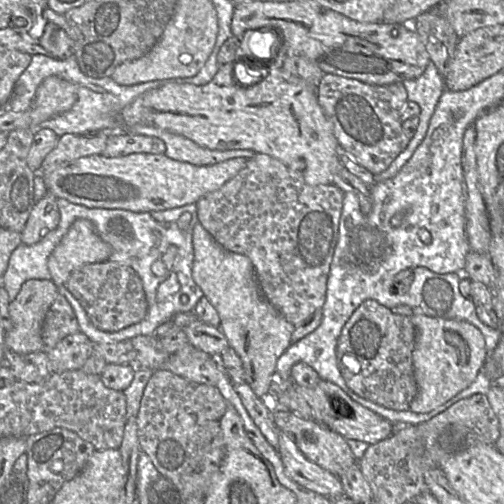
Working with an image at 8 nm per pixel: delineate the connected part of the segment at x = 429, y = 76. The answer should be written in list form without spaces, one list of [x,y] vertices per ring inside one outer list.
[[[431,62],[418,78],[405,80],[402,83],[407,91],[408,101],[417,103],[421,109],[419,125],[407,147],[394,159],[390,166],[385,171],[374,175],[375,183],[393,178],[412,157],[425,138],[431,117],[445,91],[444,78]]]

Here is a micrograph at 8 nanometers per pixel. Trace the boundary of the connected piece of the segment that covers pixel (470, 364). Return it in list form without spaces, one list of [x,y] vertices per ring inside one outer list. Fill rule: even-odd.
[[[419,314],[413,315],[411,322],[416,333],[412,363],[418,392],[409,410],[424,414],[445,404],[469,387],[483,369],[488,350],[482,333],[467,321]]]

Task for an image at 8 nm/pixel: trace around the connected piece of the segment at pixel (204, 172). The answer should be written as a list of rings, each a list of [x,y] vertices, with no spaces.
[[[134,153],[115,158],[95,154],[63,163],[45,173],[43,180],[48,191],[73,204],[151,213],[196,203],[236,176],[247,160],[235,158],[213,165],[196,166],[173,160],[165,154]]]

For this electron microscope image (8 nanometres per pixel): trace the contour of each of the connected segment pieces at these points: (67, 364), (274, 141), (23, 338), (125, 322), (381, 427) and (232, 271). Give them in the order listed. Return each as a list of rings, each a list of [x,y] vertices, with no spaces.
[[[82,332],[63,338],[47,352],[52,372],[79,370],[93,355],[94,343]]]
[[[235,62],[222,65],[205,85],[166,84],[146,91],[122,109],[120,115],[125,127],[152,125],[182,135],[211,150],[248,149],[267,154],[300,173],[309,185],[332,184],[333,174],[341,162],[341,149],[333,125],[318,102],[316,89],[282,68],[269,69],[268,75],[259,83],[240,86],[234,79]]]
[[[30,279],[23,283],[16,298],[9,302],[12,328],[5,333],[5,348],[19,354],[43,351],[42,325],[58,293],[58,287],[51,279]]]
[[[118,262],[85,264],[70,275],[65,286],[82,305],[92,324],[106,332],[136,324],[148,311],[141,278],[133,268]]]
[[[292,379],[290,382],[295,391],[311,407],[313,420],[341,435],[346,440],[357,440],[365,442],[368,445],[374,445],[389,438],[395,432],[395,426],[391,422],[355,402],[339,386],[332,382],[321,379],[313,388],[299,386]]]
[[[199,221],[193,230],[193,250],[193,279],[218,312],[220,329],[242,361],[245,382],[261,399],[269,392],[278,358],[291,345],[295,326],[264,297],[251,260],[223,248]]]

